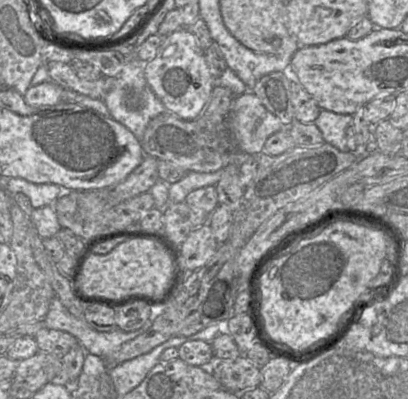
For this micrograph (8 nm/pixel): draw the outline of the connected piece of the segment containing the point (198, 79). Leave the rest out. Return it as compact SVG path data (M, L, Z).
M181 27L163 38L157 55L144 64L146 81L167 111L184 120L195 120L204 111L214 86L204 50L195 35Z

